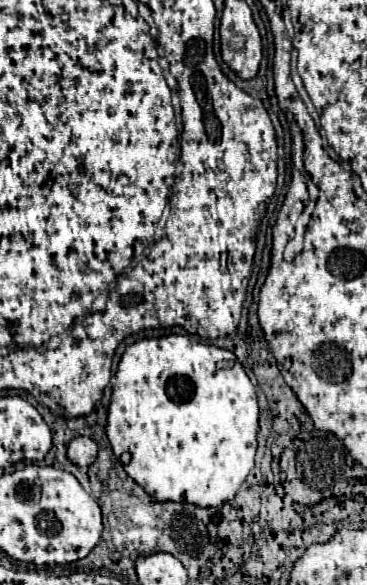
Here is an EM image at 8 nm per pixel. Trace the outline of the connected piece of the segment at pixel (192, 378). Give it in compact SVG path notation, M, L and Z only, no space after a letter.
M167 335L161 339L143 339L125 349L125 353L119 361L117 377L115 377L115 385L113 385L113 397L111 397L111 405L109 405L109 417L107 417L107 437L109 437L115 457L121 457L123 453L131 453L131 463L125 465L125 471L137 485L141 485L145 489L145 493L151 499L161 501L161 503L163 501L183 503L183 499L185 499L189 505L195 505L195 507L221 507L223 503L235 499L241 483L247 479L247 475L255 467L257 431L259 431L259 405L257 405L255 387L251 385L247 373L243 371L241 363L237 361L237 357L231 351L193 341L187 335Z

